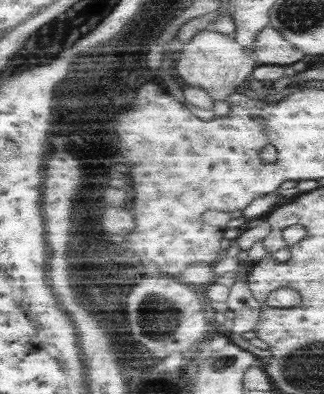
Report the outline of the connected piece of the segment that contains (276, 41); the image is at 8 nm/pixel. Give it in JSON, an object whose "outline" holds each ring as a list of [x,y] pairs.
{"outline":[[[267,26],[259,33],[256,40],[255,54],[259,64],[287,66],[305,58],[305,53],[298,51],[285,35],[275,27]]]}

